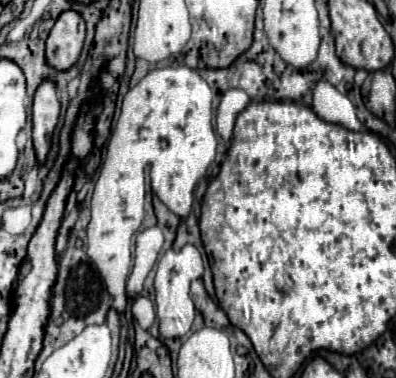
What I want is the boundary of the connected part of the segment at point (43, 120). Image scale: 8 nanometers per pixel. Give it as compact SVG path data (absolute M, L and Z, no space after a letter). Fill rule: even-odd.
M45 78L33 100L33 144L37 152L37 160L45 160L49 146L51 146L51 136L57 126L61 112L59 96L57 96L57 84L49 78Z

